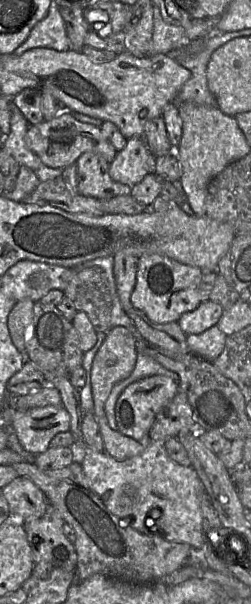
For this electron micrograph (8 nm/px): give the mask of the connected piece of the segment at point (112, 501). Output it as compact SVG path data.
M147 441L140 455L126 461L117 461L105 451L97 452L85 446L81 466L89 480L89 487L120 520L127 520L135 530L146 535L157 535L170 542L187 543L197 551L204 548L206 532L201 511L201 495L206 490L192 466L181 465L169 457L164 442Z

